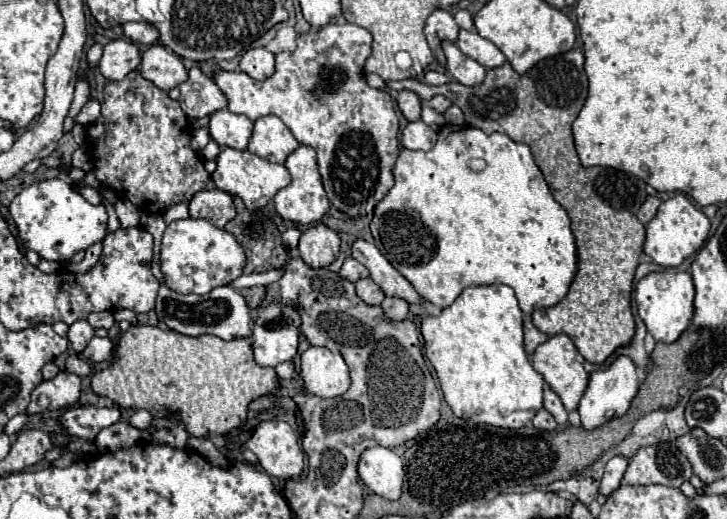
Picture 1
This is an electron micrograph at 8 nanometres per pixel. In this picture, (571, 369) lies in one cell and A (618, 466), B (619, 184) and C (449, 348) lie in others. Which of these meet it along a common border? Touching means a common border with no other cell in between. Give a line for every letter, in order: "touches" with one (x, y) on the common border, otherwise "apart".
A: apart
B: touches (571, 340)
C: touches (536, 370)

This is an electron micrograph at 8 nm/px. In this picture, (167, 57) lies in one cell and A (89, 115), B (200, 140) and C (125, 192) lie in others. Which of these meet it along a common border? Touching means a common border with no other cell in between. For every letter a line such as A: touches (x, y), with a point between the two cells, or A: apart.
A: apart
B: apart
C: touches (152, 82)

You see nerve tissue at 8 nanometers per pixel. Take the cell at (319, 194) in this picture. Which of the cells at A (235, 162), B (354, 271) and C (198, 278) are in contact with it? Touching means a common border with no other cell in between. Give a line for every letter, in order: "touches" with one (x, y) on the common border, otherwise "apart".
A: touches (284, 186)
B: apart
C: apart

